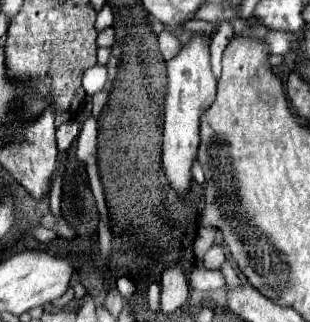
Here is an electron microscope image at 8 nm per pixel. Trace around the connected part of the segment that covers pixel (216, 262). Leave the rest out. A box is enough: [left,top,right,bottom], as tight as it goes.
[204,246,224,268]

